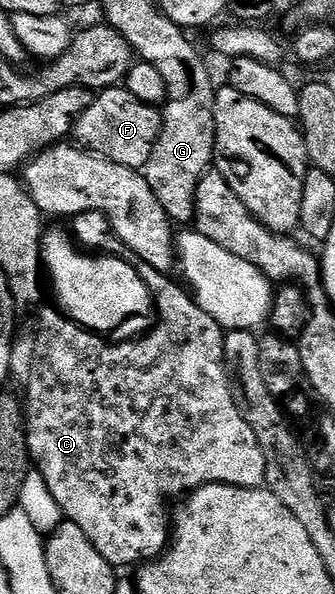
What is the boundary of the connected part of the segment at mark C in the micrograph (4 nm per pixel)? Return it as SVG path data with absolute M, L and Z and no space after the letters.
M150 270L148 274L144 276L144 280L149 290L155 293L156 310L159 315L161 311L162 317L177 331L153 331L150 335L135 340L134 343L113 343L110 347L105 347L104 341L101 340L104 338L100 334L78 327L60 310L45 311L41 315L41 328L37 331L37 340L33 343L33 359L37 364L29 375L27 438L32 466L41 474L43 481L47 481L47 489L51 489L51 497L55 497L62 516L68 522L79 525L79 529L83 529L91 545L95 545L99 554L117 569L144 565L156 559L169 546L171 507L165 504L168 499L180 500L186 493L212 483L222 483L232 487L261 487L265 483L265 458L261 446L235 398L231 375L225 366L225 331L212 318L203 314L187 295L185 297L169 280L170 276L166 272Z

